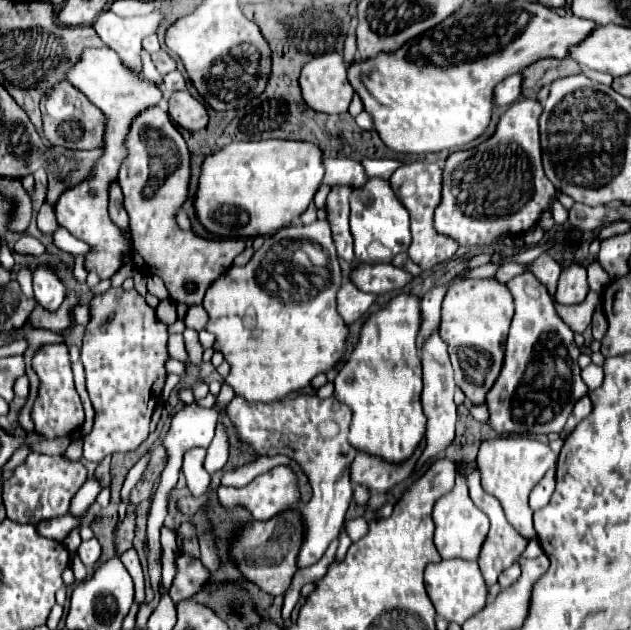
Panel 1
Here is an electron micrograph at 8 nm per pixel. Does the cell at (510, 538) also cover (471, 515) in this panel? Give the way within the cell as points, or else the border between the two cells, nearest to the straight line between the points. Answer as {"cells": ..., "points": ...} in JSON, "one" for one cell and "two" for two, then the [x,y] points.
{"cells":"two","points":[[466,479],[471,500],[490,520],[490,530],[483,542],[478,561]]}

